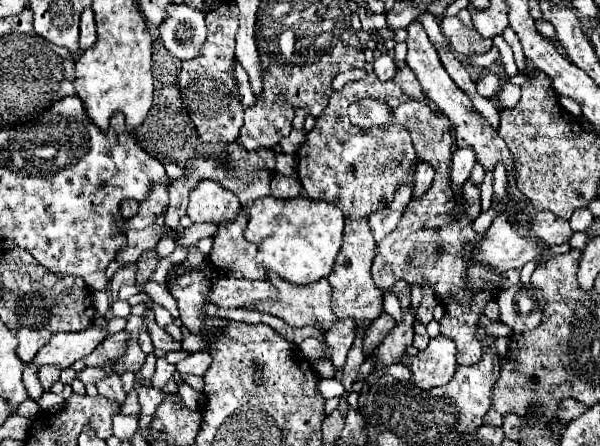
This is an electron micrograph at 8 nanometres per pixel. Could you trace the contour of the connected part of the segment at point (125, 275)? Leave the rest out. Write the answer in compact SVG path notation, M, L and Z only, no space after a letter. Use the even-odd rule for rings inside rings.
M129 264L129 266L119 268L119 270L115 272L115 276L113 276L111 284L109 284L109 290L111 290L111 298L113 298L113 300L119 298L119 288L121 288L123 284L135 284L135 274L137 274L135 264Z

